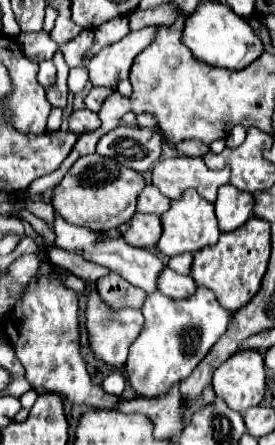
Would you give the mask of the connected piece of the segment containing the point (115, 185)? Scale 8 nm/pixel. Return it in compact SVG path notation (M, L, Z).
M90 154L80 158L70 170L68 176L54 188L52 206L54 210L70 224L82 226L88 230L110 230L128 222L136 212L136 200L144 190L146 180L140 172L116 164L112 158L100 154Z

